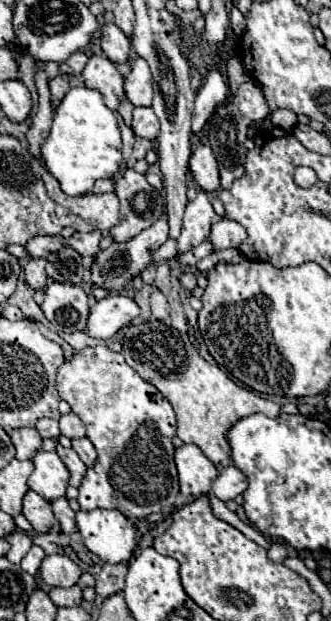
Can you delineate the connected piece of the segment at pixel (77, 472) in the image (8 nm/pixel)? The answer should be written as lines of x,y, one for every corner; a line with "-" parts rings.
56,443
56,453
60,455
60,459
64,461
64,465
70,471
70,485
72,487
80,487
80,483
82,483
82,479
86,475
86,465
78,457
78,453
74,453
74,449
62,447
60,443

